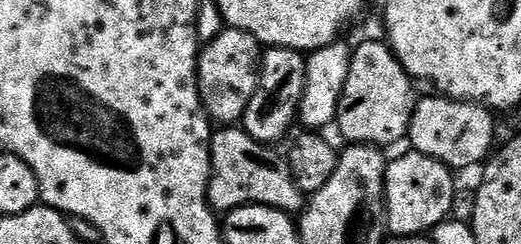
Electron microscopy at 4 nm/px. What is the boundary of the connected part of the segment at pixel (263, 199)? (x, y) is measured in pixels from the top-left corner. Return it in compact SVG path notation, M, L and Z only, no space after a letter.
M221 128L212 135L208 200L214 211L228 212L248 205L270 206L290 216L304 211L306 194L295 184L288 161L273 150L266 143L256 142L244 128Z

